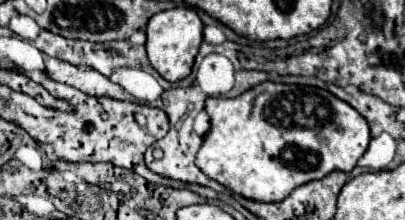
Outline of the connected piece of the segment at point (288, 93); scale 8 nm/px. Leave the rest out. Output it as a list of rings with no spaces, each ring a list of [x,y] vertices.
[[[263,81],[235,99],[207,97],[205,111],[209,115],[211,127],[203,137],[201,149],[197,151],[195,165],[223,187],[243,195],[245,199],[263,203],[283,201],[295,187],[323,179],[331,171],[349,173],[371,141],[367,121],[363,121],[363,117],[359,117],[359,113],[355,113],[351,105],[339,101],[325,89],[305,85],[283,85]]]

